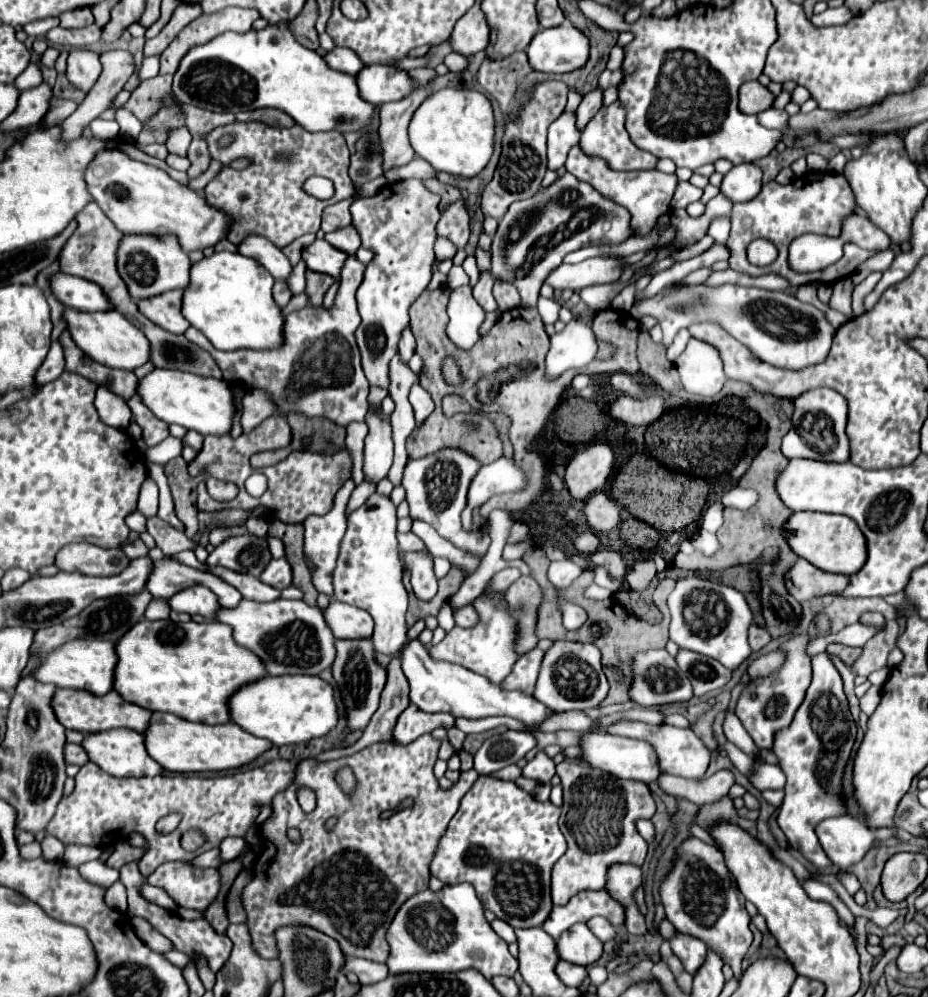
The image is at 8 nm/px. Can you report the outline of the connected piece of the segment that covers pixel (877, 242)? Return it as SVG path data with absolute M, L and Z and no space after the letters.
M853 215L843 223L843 241L853 241L869 251L885 251L890 248L891 239L877 225L863 215Z

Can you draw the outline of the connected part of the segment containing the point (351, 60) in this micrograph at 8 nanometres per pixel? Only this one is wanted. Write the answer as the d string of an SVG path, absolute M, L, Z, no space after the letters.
M335 47L335 49L327 51L327 55L323 59L329 67L333 67L335 71L347 73L347 75L357 75L357 71L361 71L361 67L363 67L361 59L357 59L357 55L345 47Z

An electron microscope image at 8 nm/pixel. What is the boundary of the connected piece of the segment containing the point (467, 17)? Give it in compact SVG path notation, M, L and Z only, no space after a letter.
M473 5L455 25L451 33L451 45L453 51L469 57L477 51L483 51L489 45L489 23L479 9L479 5Z

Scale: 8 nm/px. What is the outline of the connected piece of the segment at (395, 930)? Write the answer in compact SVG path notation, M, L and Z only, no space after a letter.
M469 883L447 885L441 891L421 891L407 899L387 929L387 941L391 945L387 959L389 973L455 973L477 969L491 979L493 975L513 977L517 971L517 959L487 923L483 905Z

